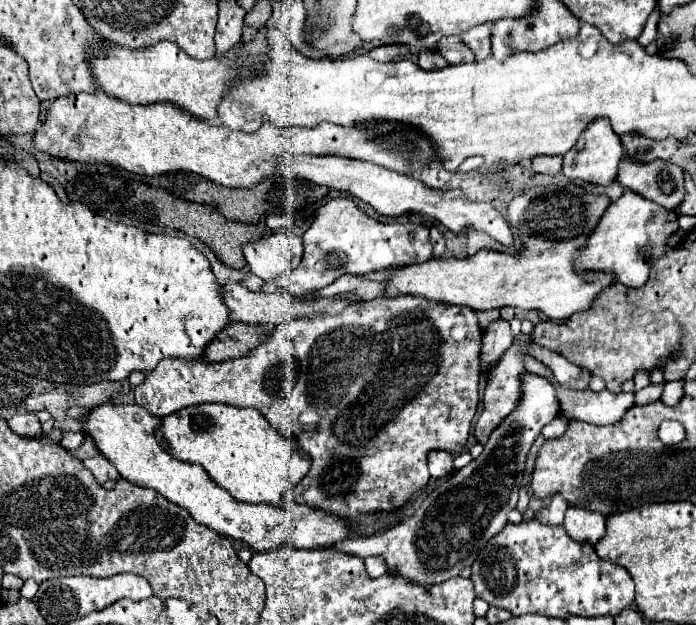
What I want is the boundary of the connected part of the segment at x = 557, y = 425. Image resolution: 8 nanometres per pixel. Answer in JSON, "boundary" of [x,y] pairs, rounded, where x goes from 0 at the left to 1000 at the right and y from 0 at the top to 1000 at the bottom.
{"boundary":[[[800,664],[800,667],[797,667],[797,670],[777,690],[777,696],[780,696],[783,702],[800,702],[800,699],[809,696],[815,677],[818,677],[818,674],[815,674],[809,664]]]}

